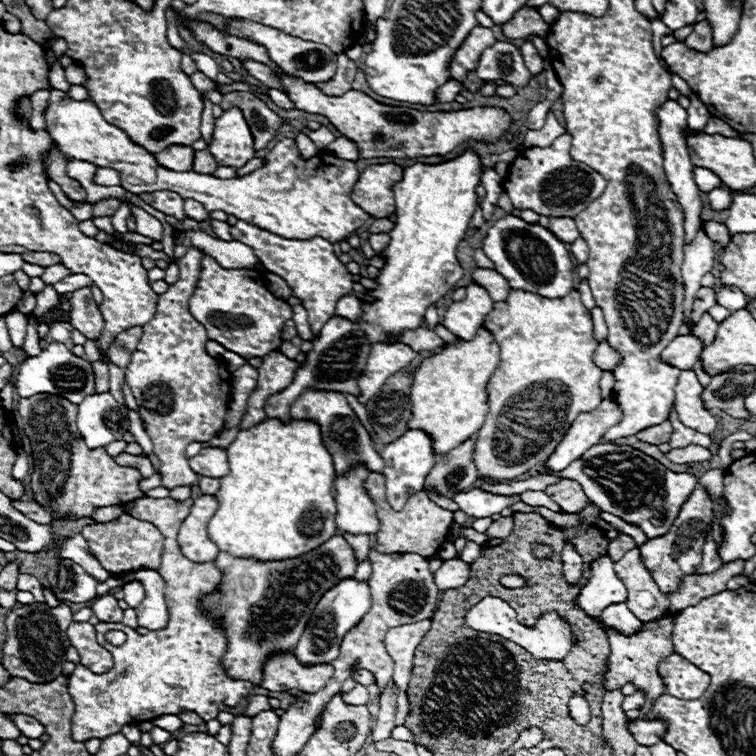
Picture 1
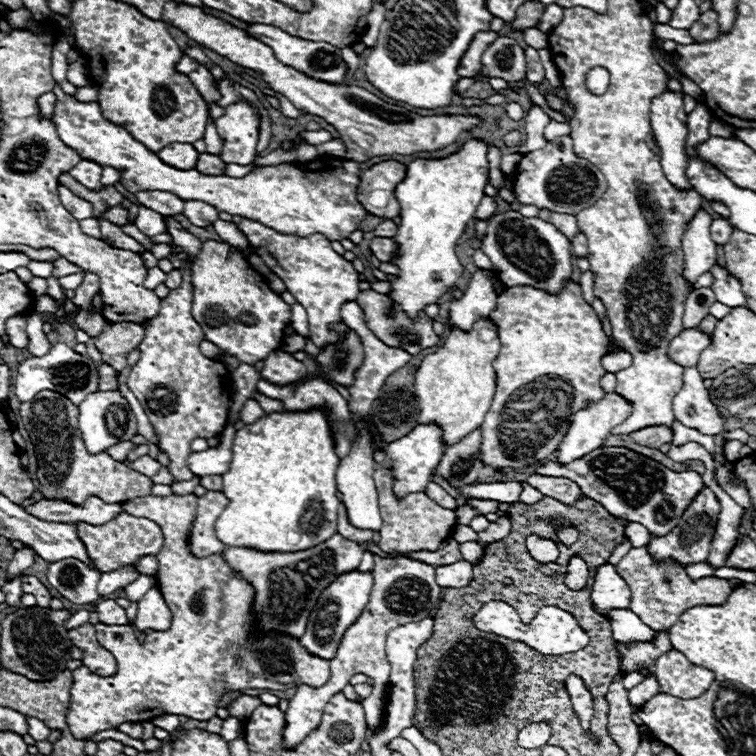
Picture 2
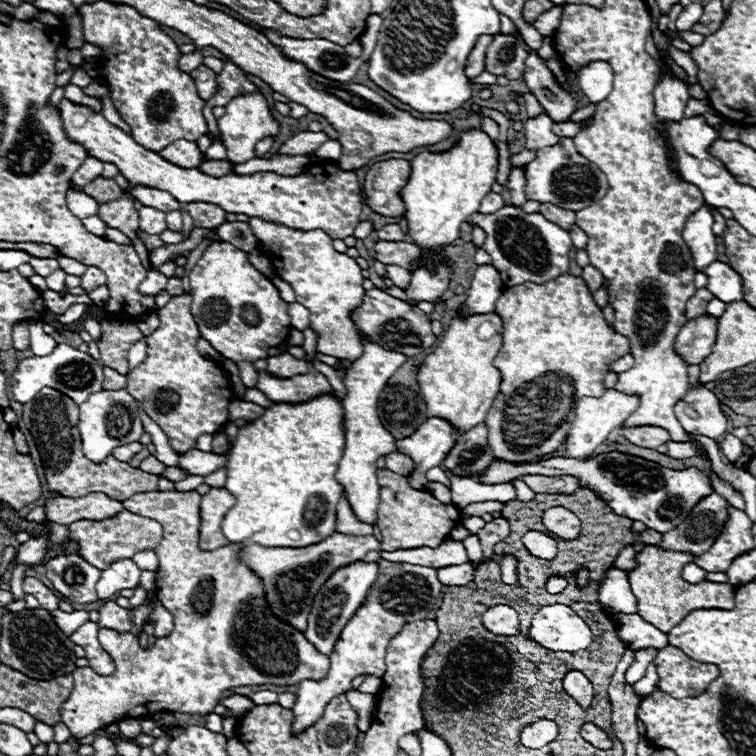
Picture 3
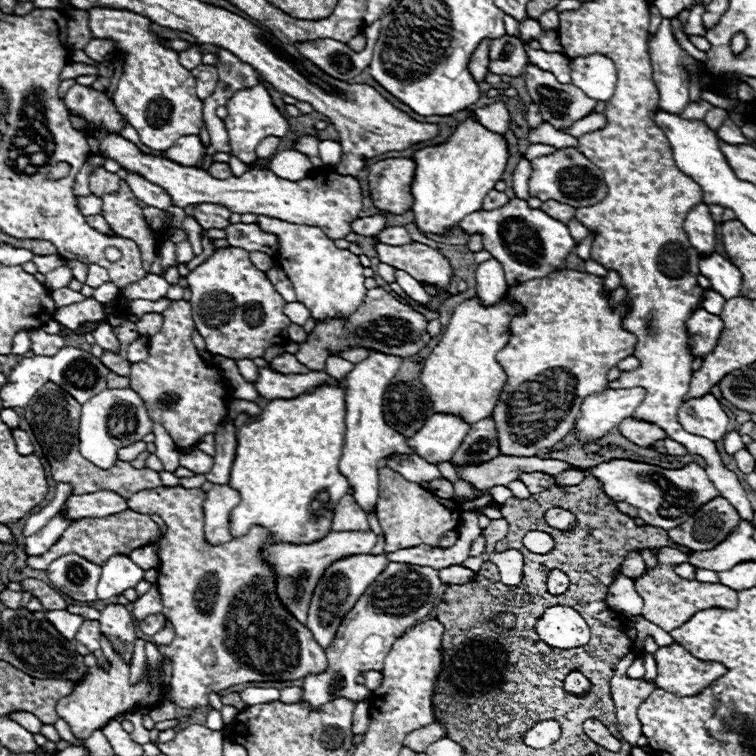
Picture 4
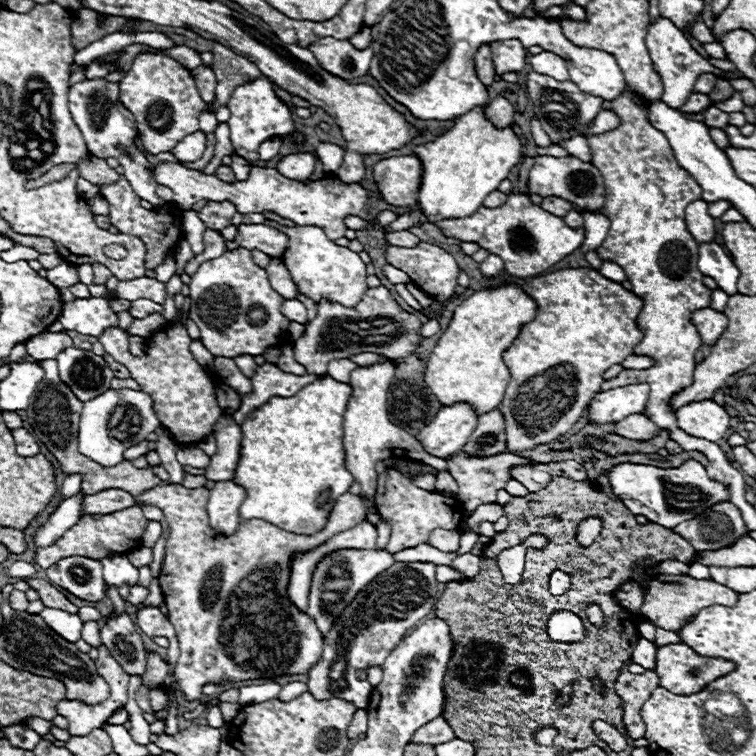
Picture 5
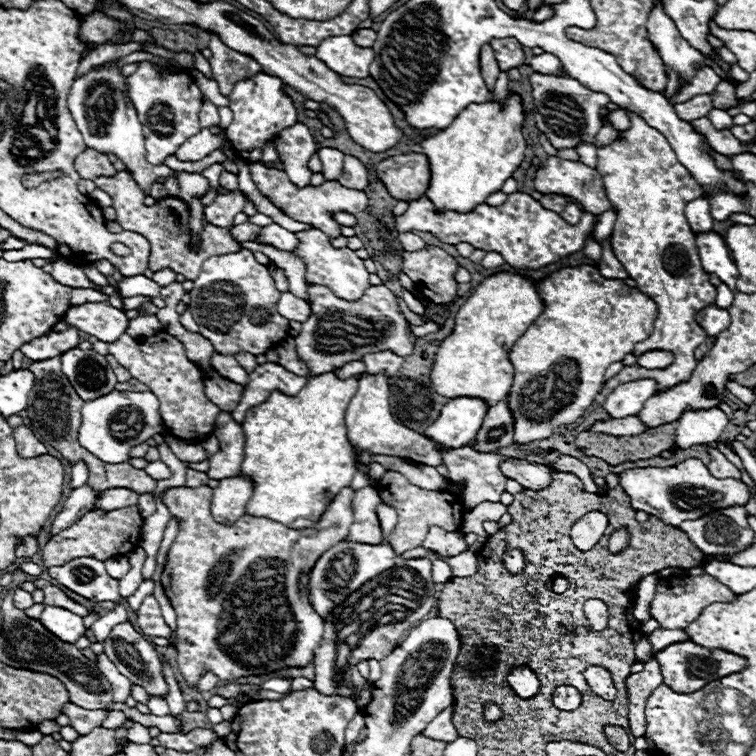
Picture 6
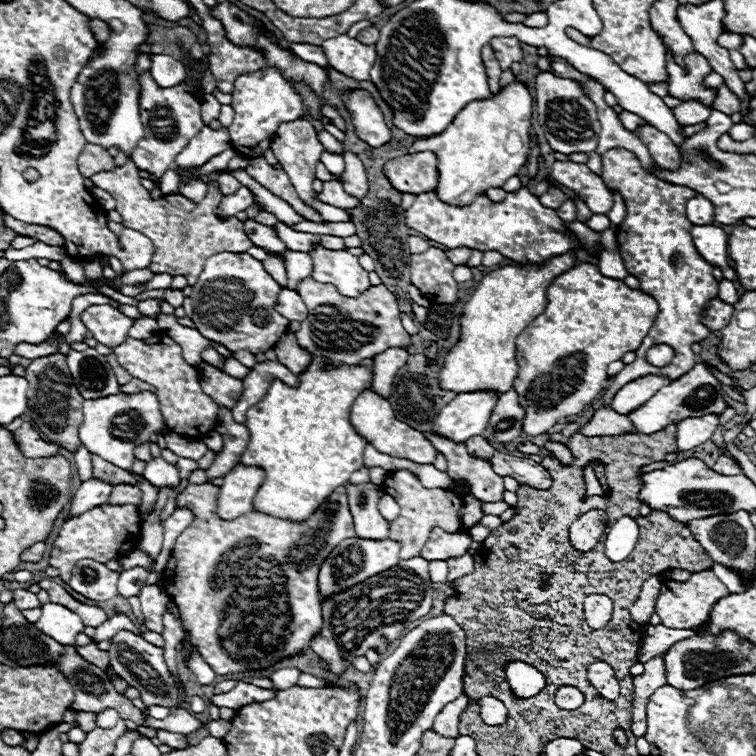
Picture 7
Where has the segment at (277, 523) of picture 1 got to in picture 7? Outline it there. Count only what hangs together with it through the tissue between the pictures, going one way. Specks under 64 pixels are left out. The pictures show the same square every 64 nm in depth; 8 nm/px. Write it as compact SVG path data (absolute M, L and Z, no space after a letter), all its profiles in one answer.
M312 360L308 370L300 374L300 386L288 388L280 380L274 380L268 394L262 402L252 406L246 414L246 428L250 432L250 442L241 456L241 463L246 466L258 466L266 472L264 482L260 484L256 498L252 502L254 510L284 518L302 522L310 514L318 510L318 506L338 488L344 486L352 472L362 468L362 456L366 448L366 440L356 436L348 416L352 400L364 390L372 386L372 372L368 368L360 366L344 366L334 370L322 370L324 360Z

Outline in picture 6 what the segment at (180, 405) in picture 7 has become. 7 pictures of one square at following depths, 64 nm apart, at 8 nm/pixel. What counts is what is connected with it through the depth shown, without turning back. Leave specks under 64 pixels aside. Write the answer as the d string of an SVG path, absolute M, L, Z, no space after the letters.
M124 332L116 342L108 342L108 352L132 374L132 378L140 380L148 386L148 390L152 390L160 402L160 418L164 420L164 428L170 434L182 440L194 440L212 432L220 408L208 400L202 370L188 360L184 344L178 338L168 332L158 332L156 336L138 342Z

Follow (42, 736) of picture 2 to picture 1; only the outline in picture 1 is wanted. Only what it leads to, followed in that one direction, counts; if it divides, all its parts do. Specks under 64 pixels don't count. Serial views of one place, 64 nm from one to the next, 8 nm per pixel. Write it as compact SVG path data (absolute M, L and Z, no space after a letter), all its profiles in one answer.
M10 714L10 720L16 724L16 728L20 730L22 736L28 738L40 738L44 734L44 726L40 726L38 720L26 716L26 714Z

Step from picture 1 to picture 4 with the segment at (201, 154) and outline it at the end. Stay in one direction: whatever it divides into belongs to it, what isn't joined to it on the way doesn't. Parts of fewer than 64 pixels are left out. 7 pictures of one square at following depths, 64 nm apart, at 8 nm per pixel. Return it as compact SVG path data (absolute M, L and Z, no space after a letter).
M214 162L214 164L208 168L208 174L210 174L210 176L216 176L216 178L228 178L228 176L232 176L232 170L230 170L230 166L224 164L224 162Z

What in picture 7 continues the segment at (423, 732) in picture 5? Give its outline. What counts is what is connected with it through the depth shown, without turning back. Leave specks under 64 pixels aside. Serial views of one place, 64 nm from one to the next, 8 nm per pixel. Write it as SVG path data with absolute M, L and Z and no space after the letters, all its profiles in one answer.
M460 696L452 704L447 704L436 716L432 730L446 738L458 738L458 718L466 706L468 706L466 696Z

